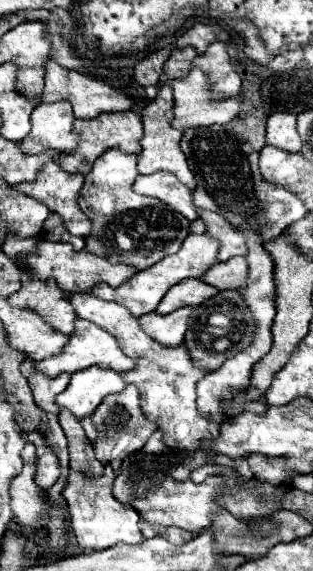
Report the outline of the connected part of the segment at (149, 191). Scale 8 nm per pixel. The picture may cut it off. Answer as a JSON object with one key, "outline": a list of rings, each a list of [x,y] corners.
{"outline":[[[157,171],[153,175],[139,175],[133,183],[133,191],[155,197],[173,207],[177,213],[185,215],[189,221],[197,219],[197,209],[193,207],[191,191],[173,175],[167,171]]]}

